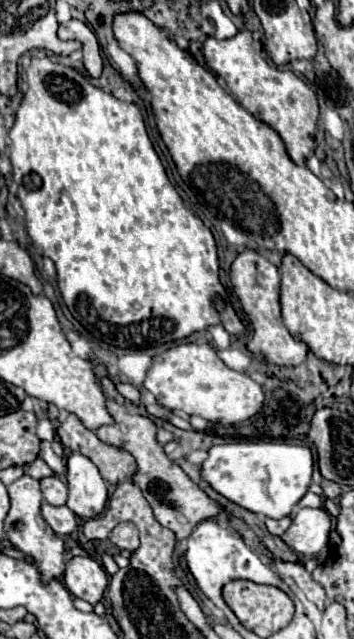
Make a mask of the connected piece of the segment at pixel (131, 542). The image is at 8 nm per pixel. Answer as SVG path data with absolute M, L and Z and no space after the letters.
M122 523L118 527L112 529L110 533L110 541L118 547L118 549L126 549L126 551L136 551L140 545L138 539L138 529L132 523Z

